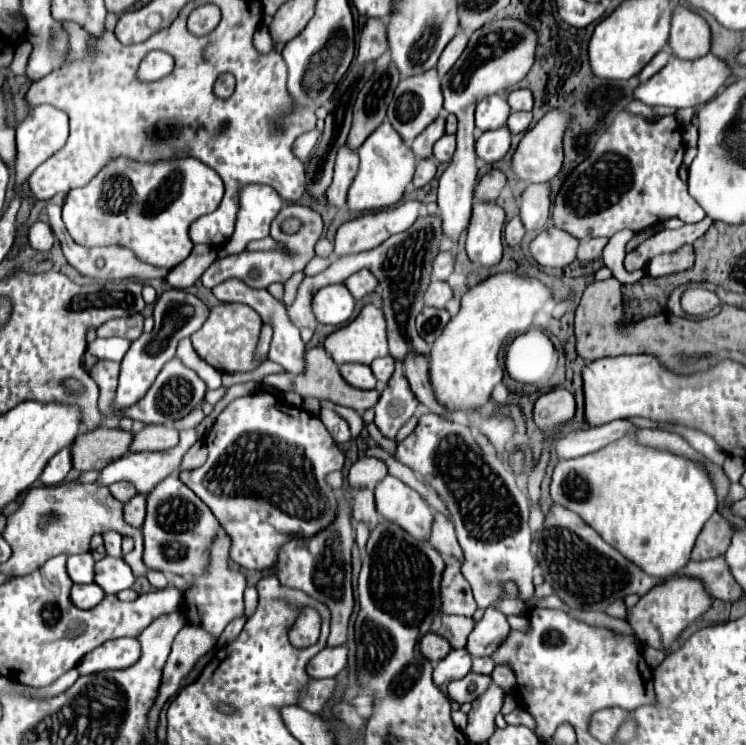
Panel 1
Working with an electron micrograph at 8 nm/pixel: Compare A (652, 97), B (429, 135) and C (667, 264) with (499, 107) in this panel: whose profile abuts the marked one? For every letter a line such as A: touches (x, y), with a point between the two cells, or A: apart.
A: apart
B: apart
C: apart

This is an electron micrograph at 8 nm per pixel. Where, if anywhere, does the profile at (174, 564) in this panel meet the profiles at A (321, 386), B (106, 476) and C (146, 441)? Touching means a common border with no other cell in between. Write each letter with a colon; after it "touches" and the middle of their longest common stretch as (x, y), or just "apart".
A: apart
B: touches (161, 481)
C: apart

